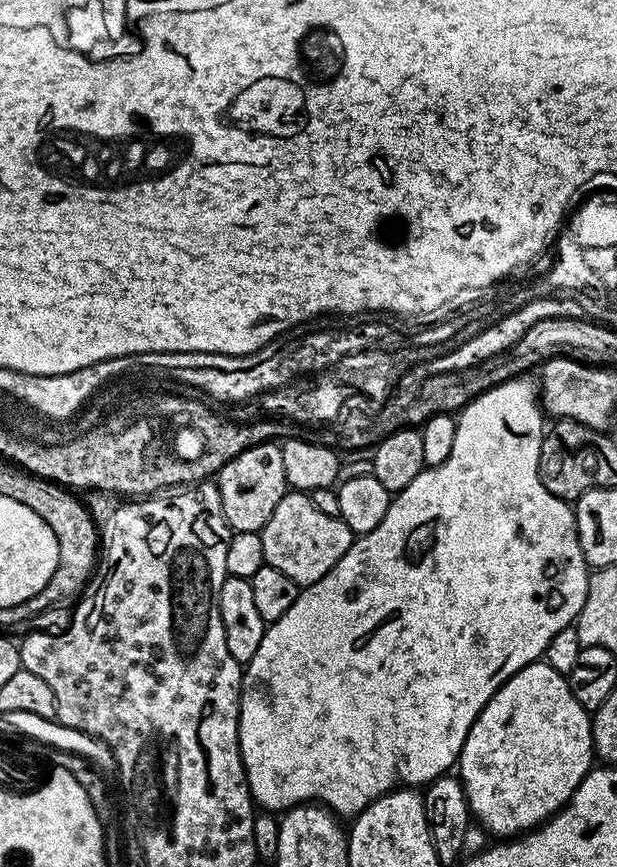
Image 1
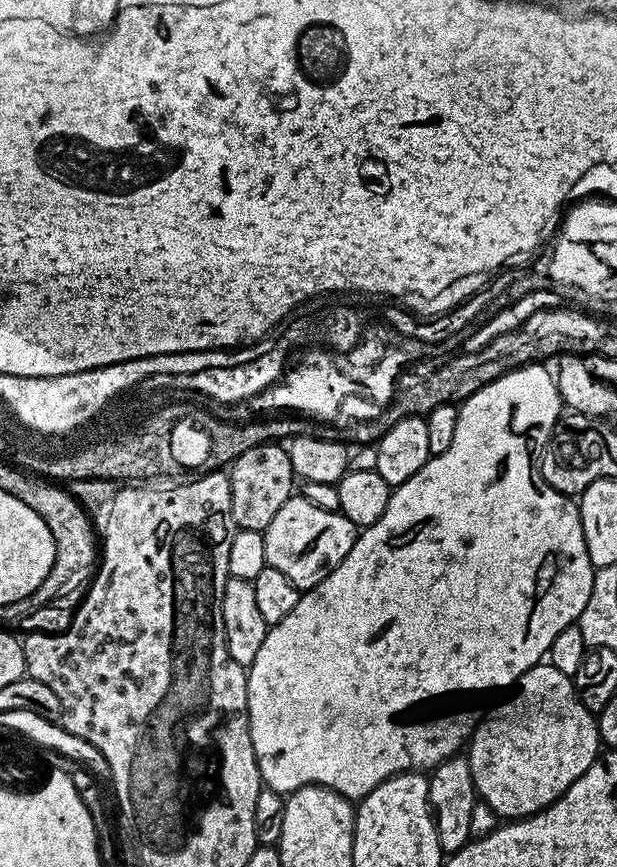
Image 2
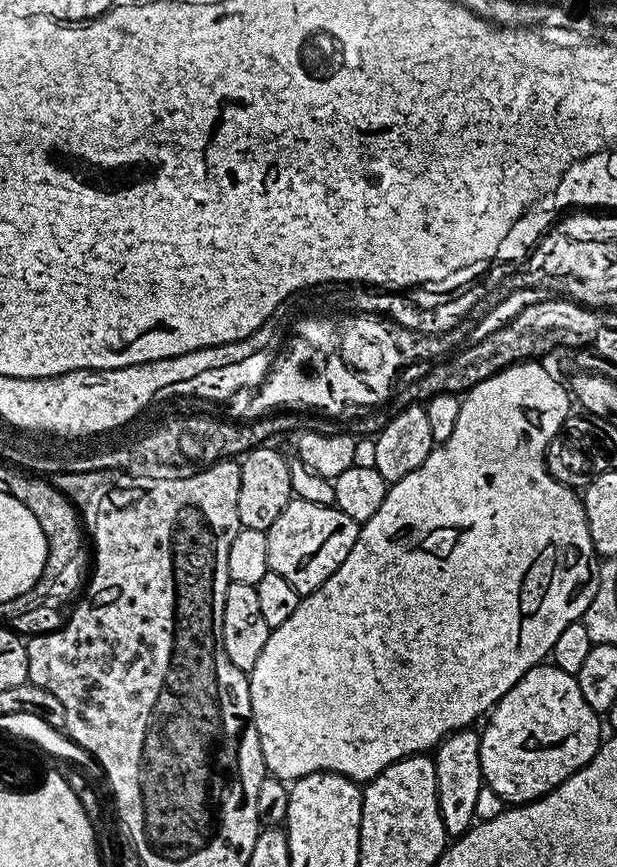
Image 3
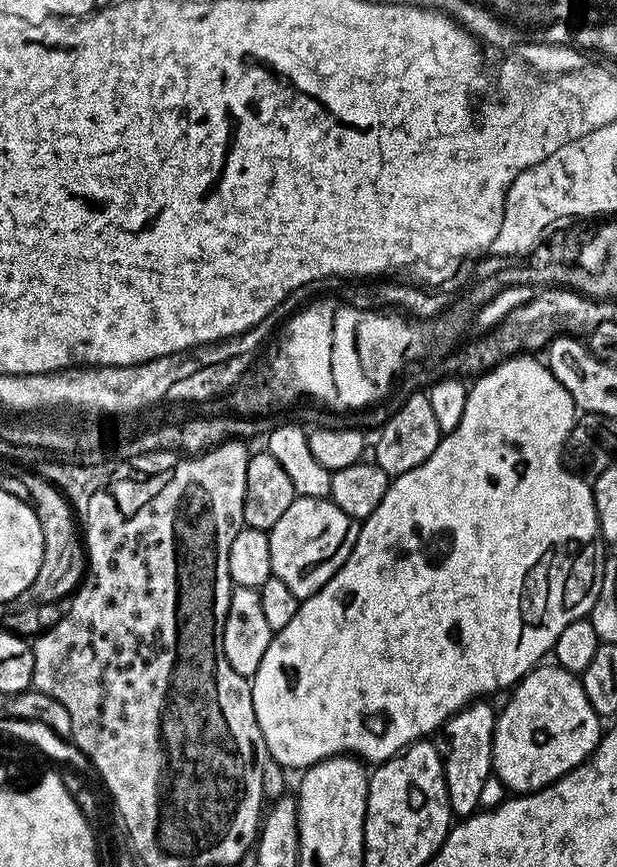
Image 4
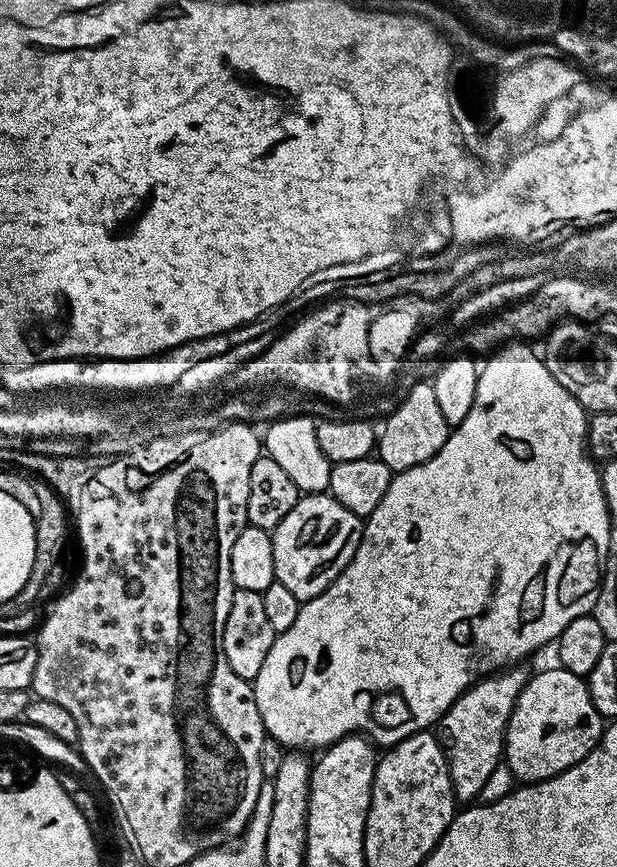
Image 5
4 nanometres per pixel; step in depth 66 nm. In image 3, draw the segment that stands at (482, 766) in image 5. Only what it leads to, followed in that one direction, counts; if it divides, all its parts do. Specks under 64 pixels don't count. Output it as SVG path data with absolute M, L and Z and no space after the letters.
M467 727L450 733L435 749L434 759L438 782L438 810L442 814L445 833L452 838L463 836L476 820L474 806L478 799L478 790L485 787L480 761L480 732Z

